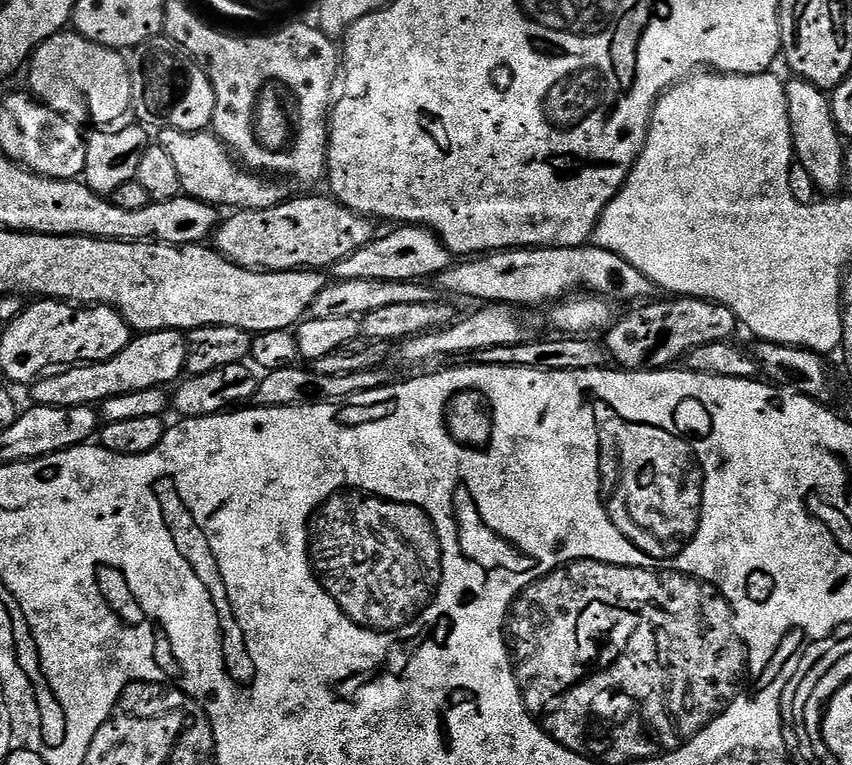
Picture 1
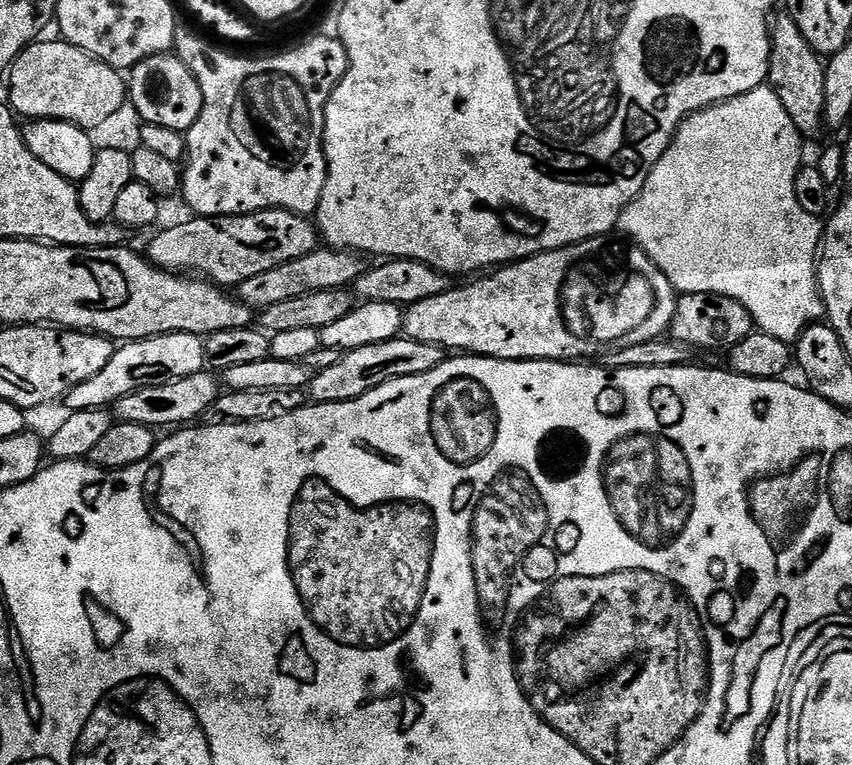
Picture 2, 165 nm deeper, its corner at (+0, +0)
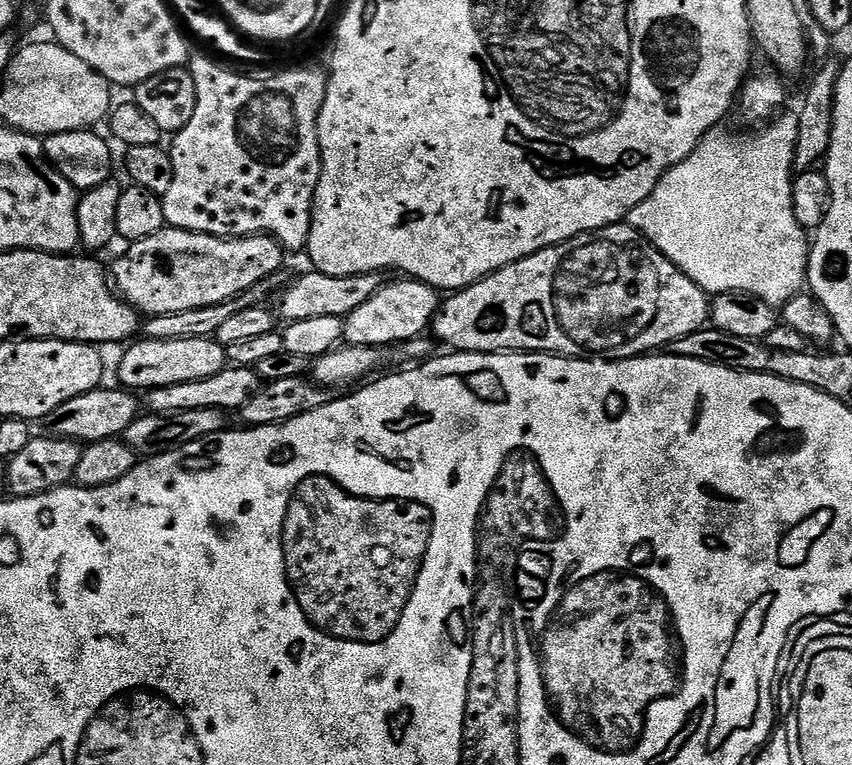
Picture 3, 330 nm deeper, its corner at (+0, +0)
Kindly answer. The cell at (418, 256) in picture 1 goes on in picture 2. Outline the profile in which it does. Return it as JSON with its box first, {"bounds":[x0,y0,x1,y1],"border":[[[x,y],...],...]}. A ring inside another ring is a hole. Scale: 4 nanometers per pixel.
{"bounds":[238,246,366,310],"border":[[[318,246],[310,254],[302,254],[302,258],[282,262],[282,266],[274,266],[274,270],[254,274],[254,278],[246,278],[246,282],[238,285],[238,296],[253,309],[263,310],[274,306],[274,302],[302,298],[302,294],[314,294],[318,290],[348,288],[355,285],[357,278],[364,273],[366,267],[366,260],[364,260],[363,255],[354,252],[337,250],[331,246]]]}

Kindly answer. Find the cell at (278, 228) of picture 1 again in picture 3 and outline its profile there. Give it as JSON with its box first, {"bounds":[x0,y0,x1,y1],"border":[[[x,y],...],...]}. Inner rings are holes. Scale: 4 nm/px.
{"bounds":[110,226,286,317],"border":[[[171,226],[125,248],[124,256],[110,268],[110,276],[115,291],[145,317],[178,314],[178,310],[234,300],[259,280],[281,271],[286,257],[285,249],[272,236],[225,238]]]}

